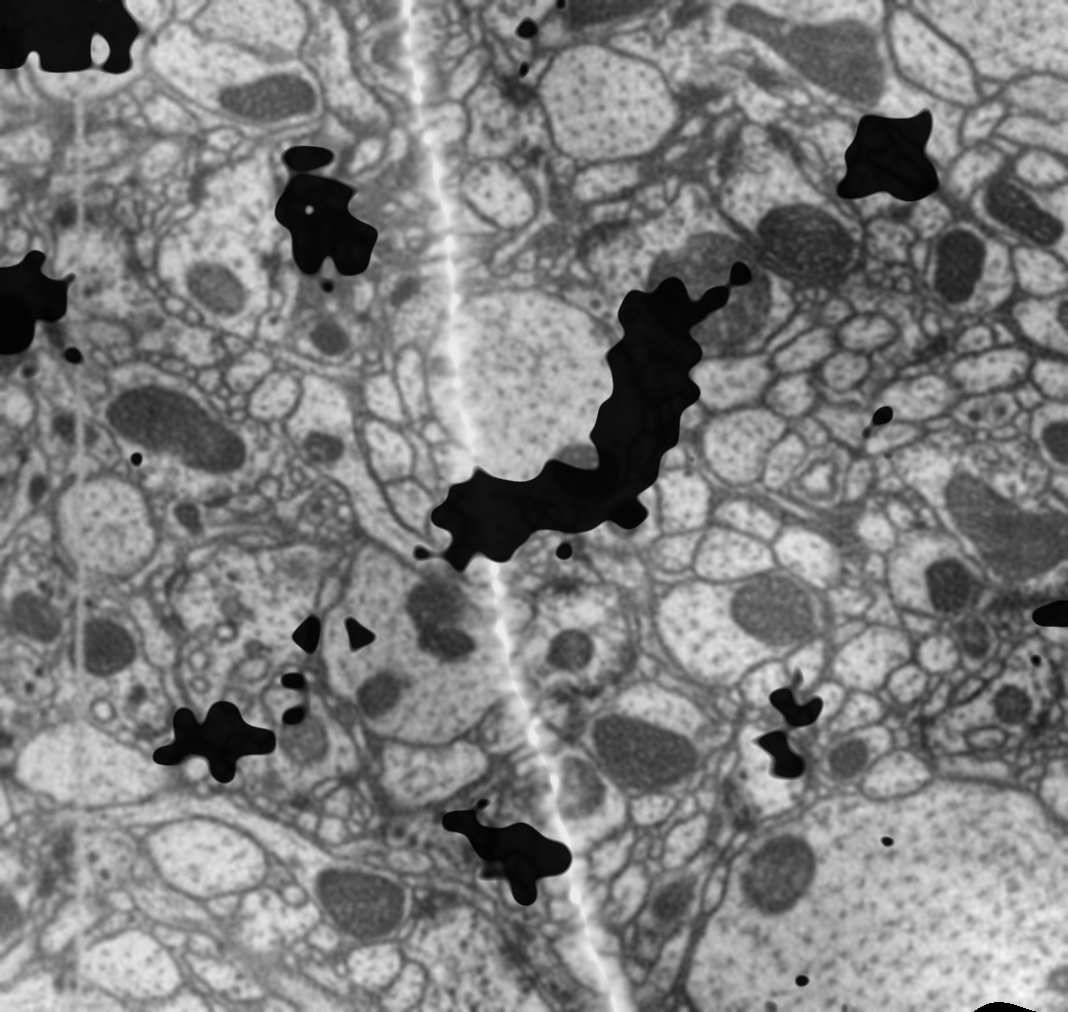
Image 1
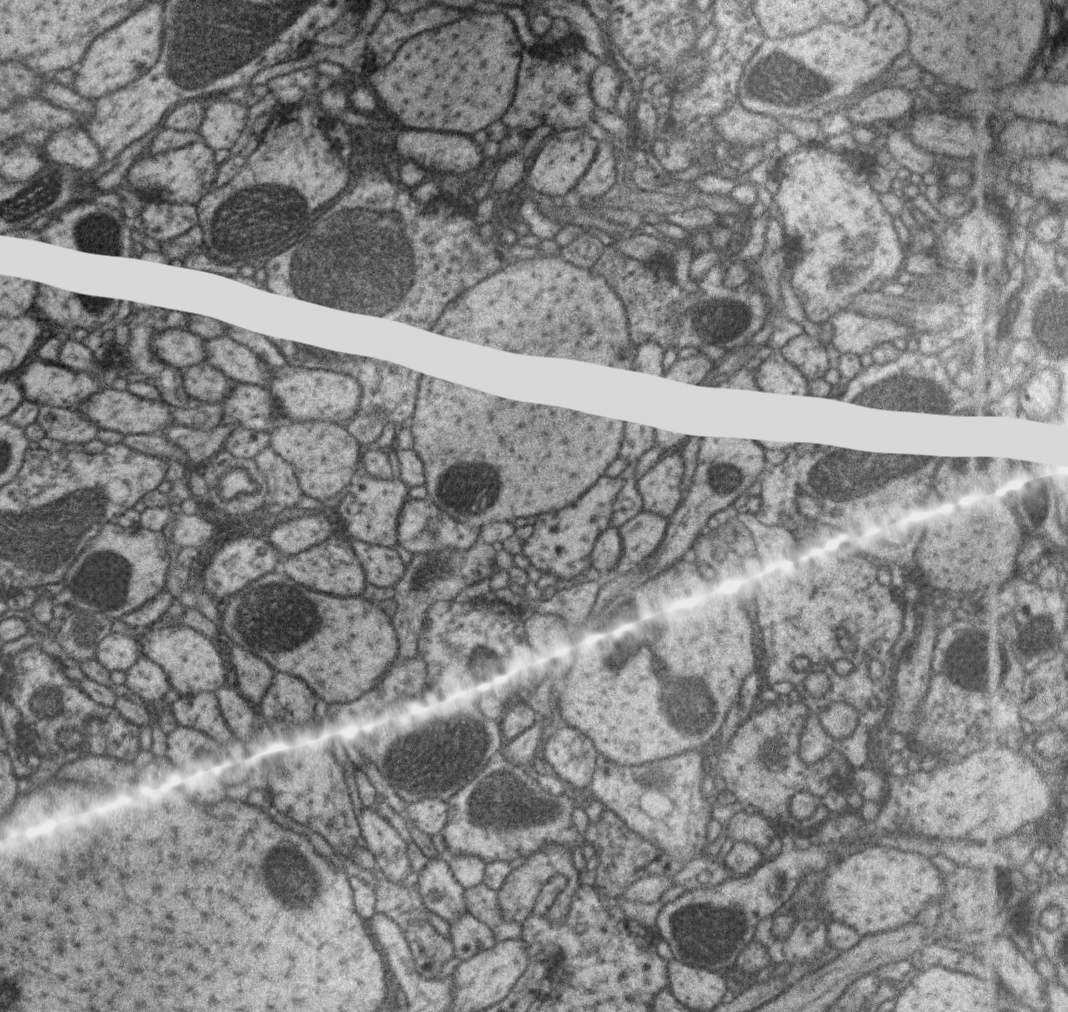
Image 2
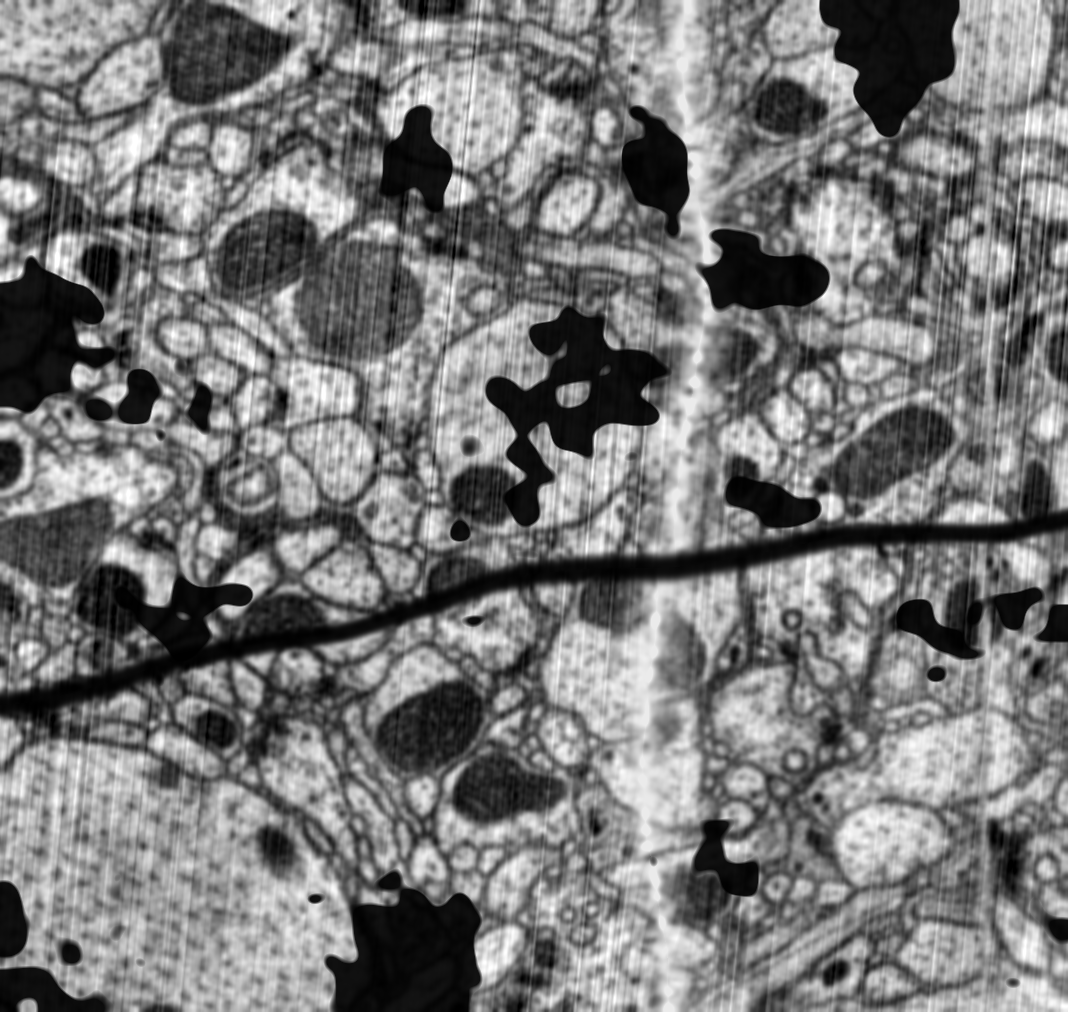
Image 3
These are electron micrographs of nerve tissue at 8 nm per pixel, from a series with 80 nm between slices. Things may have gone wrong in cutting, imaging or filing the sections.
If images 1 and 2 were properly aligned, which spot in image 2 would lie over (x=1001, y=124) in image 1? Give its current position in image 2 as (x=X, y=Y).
(x=60, y=111)

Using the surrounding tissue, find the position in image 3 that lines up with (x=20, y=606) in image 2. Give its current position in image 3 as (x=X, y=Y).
(x=34, y=629)

